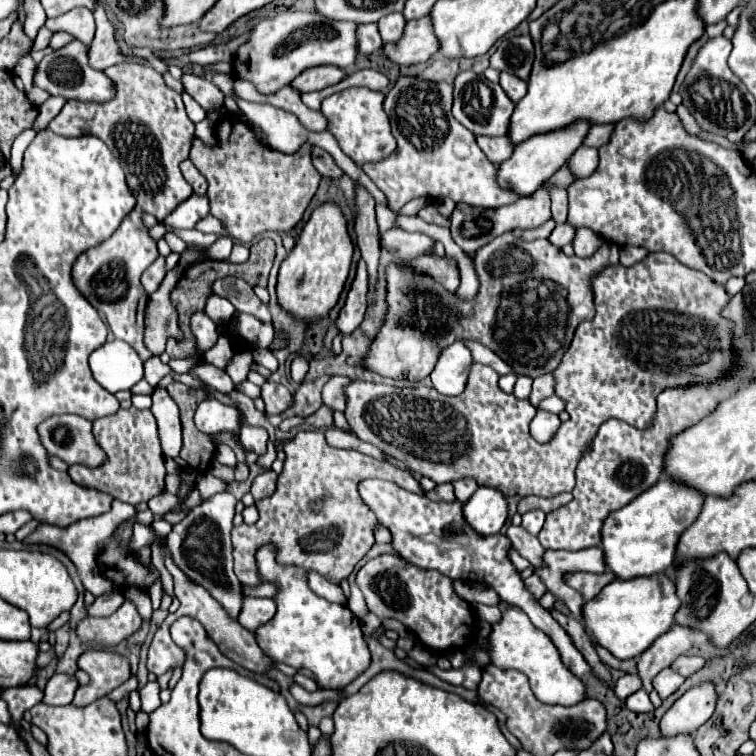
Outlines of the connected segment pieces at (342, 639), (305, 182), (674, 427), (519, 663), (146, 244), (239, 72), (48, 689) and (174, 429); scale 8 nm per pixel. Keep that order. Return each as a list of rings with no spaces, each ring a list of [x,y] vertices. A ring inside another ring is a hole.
[[[263,544],[255,552],[257,576],[261,582],[271,582],[277,586],[277,594],[273,598],[277,604],[277,614],[267,624],[257,628],[257,644],[277,662],[297,670],[311,670],[317,684],[323,688],[345,688],[371,664],[371,654],[365,644],[359,618],[353,616],[347,606],[319,598],[307,586],[307,570],[301,570],[295,564],[279,564],[275,558],[275,544]]]
[[[225,114],[217,122],[215,130],[217,130],[217,146],[207,148],[199,138],[195,138],[189,156],[189,160],[199,168],[199,172],[209,182],[207,196],[211,200],[211,214],[223,222],[231,238],[245,244],[253,242],[265,230],[275,230],[283,234],[291,232],[295,224],[303,218],[303,212],[309,206],[313,194],[317,192],[321,180],[319,172],[311,164],[311,144],[303,144],[295,154],[283,154],[273,148],[265,148],[253,138],[253,132],[249,132],[245,122],[241,122],[235,114]]]
[[[729,382],[721,386],[691,386],[681,390],[665,390],[657,396],[657,412],[649,428],[639,430],[621,420],[607,420],[595,440],[591,452],[587,452],[577,466],[577,484],[573,488],[573,500],[551,514],[547,514],[541,532],[537,534],[541,546],[551,550],[583,550],[589,546],[599,546],[601,522],[617,508],[649,490],[663,472],[663,454],[669,444],[669,436],[681,432],[707,414],[715,406],[729,398],[737,388]]]
[[[507,608],[501,612],[501,620],[491,624],[485,652],[489,654],[491,664],[495,664],[497,668],[523,672],[529,678],[533,694],[543,704],[571,704],[581,702],[581,698],[585,698],[585,684],[561,664],[553,642],[541,630],[537,630],[529,622],[527,614],[521,610]]]
[[[141,208],[131,210],[119,228],[101,244],[93,246],[89,252],[77,256],[71,268],[71,278],[77,290],[87,298],[87,302],[105,314],[107,324],[115,338],[127,342],[141,360],[149,360],[153,354],[143,342],[143,314],[147,306],[147,294],[139,282],[143,270],[157,258],[157,246],[149,238],[147,228],[141,224]]]
[[[283,12],[275,18],[259,20],[251,28],[247,42],[241,44],[235,54],[235,76],[253,82],[259,94],[269,96],[307,68],[337,66],[345,70],[355,62],[355,26],[353,22],[329,20],[319,12]]]
[[[55,674],[49,678],[49,682],[45,686],[43,702],[51,704],[51,706],[67,706],[67,704],[71,704],[77,688],[79,688],[79,680],[75,676]]]
[[[164,388],[153,391],[151,411],[157,420],[161,448],[167,458],[177,458],[181,450],[179,408]]]

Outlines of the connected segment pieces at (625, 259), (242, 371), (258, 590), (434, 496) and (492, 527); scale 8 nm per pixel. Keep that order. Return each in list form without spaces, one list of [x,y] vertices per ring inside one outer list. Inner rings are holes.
[[[626,245],[620,250],[619,261],[623,266],[629,267],[643,260],[648,254],[649,252],[643,247]]]
[[[251,348],[247,350],[241,350],[239,354],[235,354],[229,362],[227,362],[227,368],[225,372],[231,376],[231,380],[237,384],[237,382],[243,382],[249,374],[249,368],[253,364],[253,352]]]
[[[261,584],[261,586],[241,586],[241,592],[245,598],[273,598],[275,588],[271,584]]]
[[[439,484],[431,492],[427,492],[425,496],[429,500],[435,500],[435,502],[453,502],[455,500],[455,494],[453,494],[453,486],[451,484]]]
[[[479,488],[467,504],[463,504],[465,522],[481,538],[497,534],[507,520],[507,502],[493,488]]]

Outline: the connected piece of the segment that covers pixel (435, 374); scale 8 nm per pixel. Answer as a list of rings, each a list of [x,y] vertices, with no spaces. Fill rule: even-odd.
[[[453,342],[441,352],[441,358],[431,372],[431,380],[437,392],[445,396],[457,396],[465,390],[469,370],[473,364],[471,350],[463,342]]]

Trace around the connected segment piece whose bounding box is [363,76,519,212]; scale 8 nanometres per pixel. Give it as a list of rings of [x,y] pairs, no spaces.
[[[405,76],[405,78],[399,78],[397,84],[385,96],[385,112],[391,120],[391,130],[397,140],[397,148],[393,154],[389,154],[383,160],[363,164],[363,172],[375,182],[375,186],[379,190],[385,192],[385,196],[389,198],[389,206],[395,212],[399,212],[409,200],[413,200],[417,196],[425,196],[429,200],[447,196],[455,202],[465,202],[469,206],[483,206],[483,208],[505,206],[519,198],[517,194],[513,194],[509,190],[501,190],[497,186],[495,166],[479,150],[477,142],[473,140],[473,134],[451,116],[451,102],[453,102],[451,90],[453,90],[451,84],[445,84],[445,82],[433,84],[427,80]]]

